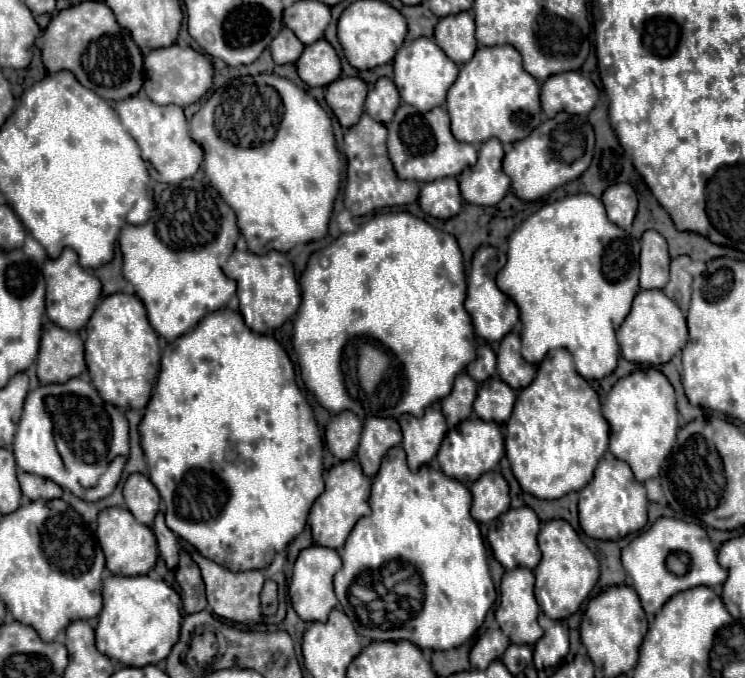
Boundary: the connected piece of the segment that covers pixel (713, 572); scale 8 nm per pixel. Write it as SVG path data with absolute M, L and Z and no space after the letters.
M659 518L653 528L639 534L623 550L623 568L631 576L633 588L641 598L641 606L647 614L657 614L661 606L677 592L695 586L721 586L727 580L727 572L717 562L717 552L707 532L693 522L677 518Z

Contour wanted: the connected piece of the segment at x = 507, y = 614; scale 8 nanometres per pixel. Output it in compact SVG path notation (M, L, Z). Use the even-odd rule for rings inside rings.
M527 568L509 570L501 582L501 604L495 618L515 644L535 644L543 636L537 624L539 604L533 596L533 584L535 576Z

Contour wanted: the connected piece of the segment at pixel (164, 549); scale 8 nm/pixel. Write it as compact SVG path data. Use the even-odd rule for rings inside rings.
M163 512L157 514L155 518L155 524L153 524L153 532L157 536L157 542L159 542L159 552L161 552L161 558L165 560L167 568L175 570L177 564L179 564L179 550L177 550L177 536L167 528L165 524L165 516Z

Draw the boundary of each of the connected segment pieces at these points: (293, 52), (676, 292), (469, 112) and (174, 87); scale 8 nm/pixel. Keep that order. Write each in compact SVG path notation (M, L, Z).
M283 28L271 42L271 56L275 64L289 64L289 62L297 62L303 48L305 46L299 42L299 38L289 28Z
M679 256L671 260L671 274L669 274L669 284L663 288L663 292L683 310L687 312L689 308L689 298L691 298L691 272L689 272L691 258L689 256Z
M509 44L491 46L491 48L479 46L471 62L461 66L455 84L447 92L447 112L451 116L451 132L459 142L483 144L489 138L499 138L503 144L517 142L517 140L523 140L541 124L543 112L539 102L539 82L523 70L521 56L513 46Z
M173 44L169 48L159 48L159 50L151 50L145 56L145 94L159 106L167 106L167 104L177 104L181 108L195 104L213 84L213 66L211 62L195 52L189 46L179 46Z

